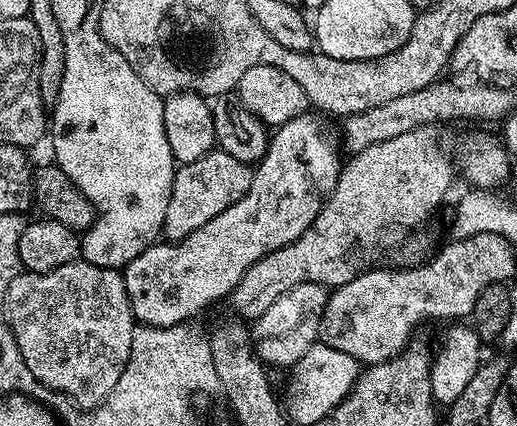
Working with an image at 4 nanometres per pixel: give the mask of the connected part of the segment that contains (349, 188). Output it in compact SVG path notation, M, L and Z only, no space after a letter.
M446 124L422 125L413 131L405 131L405 135L397 135L397 139L385 139L385 143L373 143L373 147L365 147L365 151L352 153L342 162L339 178L333 191L327 196L317 219L301 231L293 243L265 255L265 259L257 259L253 267L249 267L242 275L240 282L229 294L230 311L236 318L247 323L254 323L285 291L297 287L301 283L317 283L334 287L349 283L357 274L364 272L372 264L371 261L379 253L379 248L398 231L399 228L415 229L439 203L446 199L451 189L451 180L457 177L456 156L457 141L451 138Z

